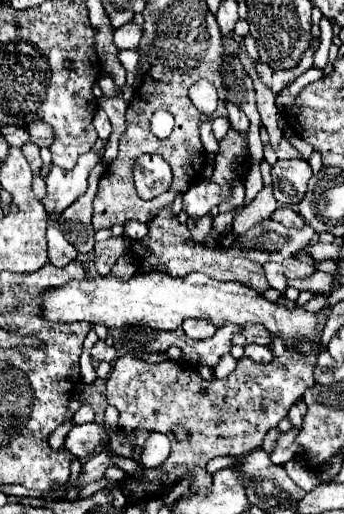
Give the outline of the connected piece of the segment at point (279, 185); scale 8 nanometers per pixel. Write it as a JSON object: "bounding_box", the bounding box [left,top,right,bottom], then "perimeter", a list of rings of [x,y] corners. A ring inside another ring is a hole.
{"bounding_box":[272,159,312,207],"perimeter":[[[304,159],[276,161],[276,167],[272,167],[272,187],[276,201],[284,207],[298,205],[306,193],[306,183],[310,177],[312,169]]]}

